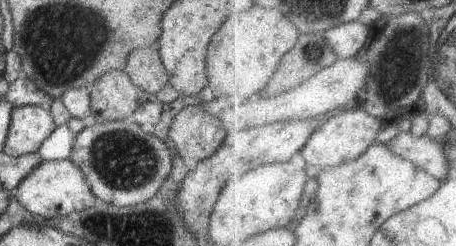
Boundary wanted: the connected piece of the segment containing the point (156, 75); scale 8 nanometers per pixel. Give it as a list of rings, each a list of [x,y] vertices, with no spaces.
[[[156,47],[131,52],[123,70],[139,89],[154,96],[169,79]]]

